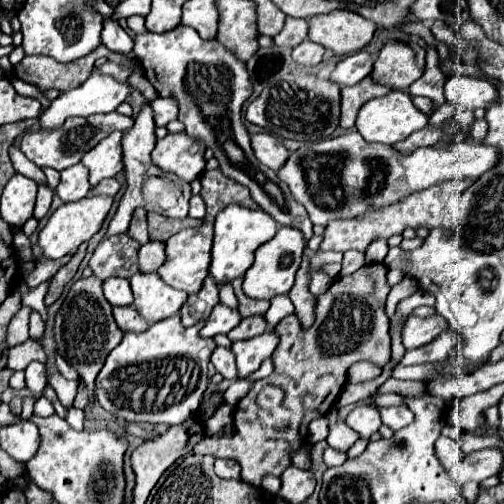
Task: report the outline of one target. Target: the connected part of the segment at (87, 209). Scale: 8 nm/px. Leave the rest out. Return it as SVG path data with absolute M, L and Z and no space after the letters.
M85 197L81 201L61 205L49 217L47 225L39 231L39 247L41 247L43 255L49 259L59 259L67 253L73 255L83 241L89 241L101 229L101 223L107 217L111 205L113 205L113 197Z

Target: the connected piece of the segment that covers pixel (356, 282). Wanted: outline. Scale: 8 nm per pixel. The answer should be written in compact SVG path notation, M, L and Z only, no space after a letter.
M383 263L375 265L363 265L367 269L357 269L353 275L337 279L323 295L315 297L315 321L309 329L303 329L297 315L285 317L281 323L277 323L275 333L279 337L279 345L273 353L273 373L267 379L255 381L251 391L237 403L235 407L235 433L233 437L205 437L193 447L195 455L213 455L213 457L225 457L233 459L241 465L241 479L249 485L261 487L261 481L265 475L279 477L285 467L291 465L293 453L297 453L303 445L303 419L299 417L299 407L305 403L305 441L307 441L307 425L327 415L329 409L335 405L335 399L339 397L341 389L345 387L347 369L357 361L371 361L379 367L385 367L391 359L391 335L389 335L389 317L385 313L385 301L389 295L387 285L387 267Z

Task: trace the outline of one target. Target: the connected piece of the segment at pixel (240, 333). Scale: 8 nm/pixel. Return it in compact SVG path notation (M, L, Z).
M251 315L251 317L245 317L241 319L241 323L229 331L229 339L231 341L241 341L241 339L251 339L251 337L257 337L261 333L267 331L267 321L265 317L261 315Z

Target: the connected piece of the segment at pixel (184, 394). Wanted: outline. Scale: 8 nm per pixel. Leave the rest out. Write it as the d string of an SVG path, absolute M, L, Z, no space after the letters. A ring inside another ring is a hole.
M173 315L173 317L165 319L165 321L153 323L153 325L151 325L147 331L143 331L143 333L125 333L125 335L123 335L123 341L121 341L121 343L109 353L109 357L107 357L107 361L105 361L105 365L103 365L103 369L101 369L99 375L97 375L95 397L97 397L99 405L101 405L103 409L107 409L113 417L117 417L117 419L125 419L127 423L133 423L133 421L135 421L135 423L141 423L141 421L145 421L145 423L165 423L165 425L175 425L175 423L183 423L185 419L193 417L193 415L197 413L197 409L199 409L201 397L203 397L203 393L205 393L205 389L207 389L207 383L209 383L209 379L207 379L209 357L211 357L211 353L213 353L215 347L217 347L213 339L201 339L201 337L199 337L201 327L203 327L203 323L197 323L197 325L189 327L189 329L185 329L185 327L181 325L179 315Z

